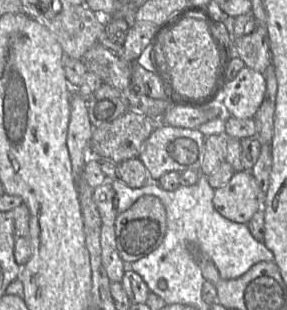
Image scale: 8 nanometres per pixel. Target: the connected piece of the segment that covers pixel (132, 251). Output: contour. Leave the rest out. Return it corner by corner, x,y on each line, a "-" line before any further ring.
143,195
126,211
119,213
114,222
117,251
125,264
147,256
163,241
167,229
166,209
154,195

